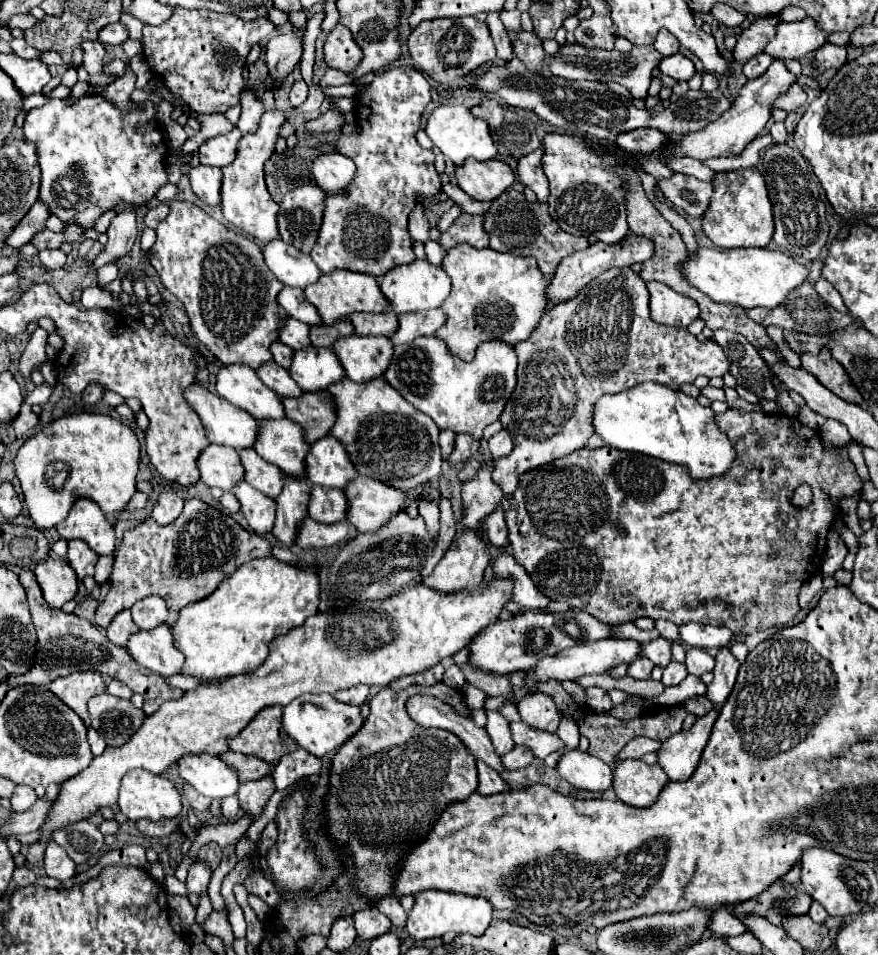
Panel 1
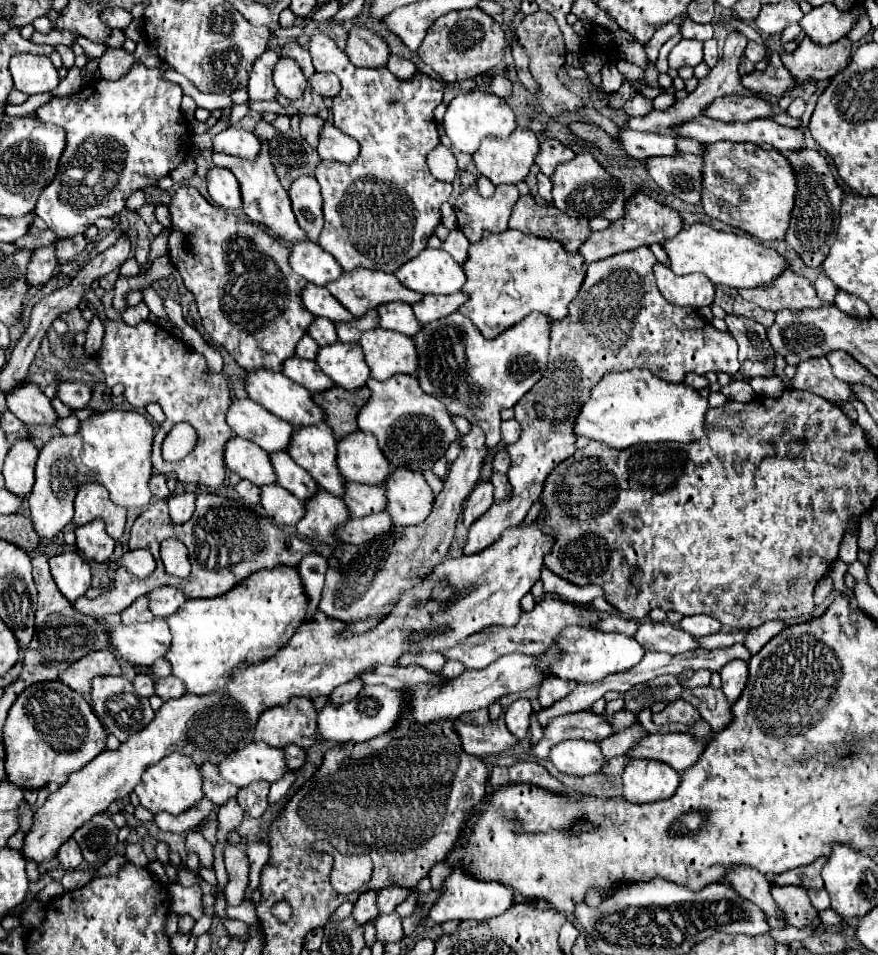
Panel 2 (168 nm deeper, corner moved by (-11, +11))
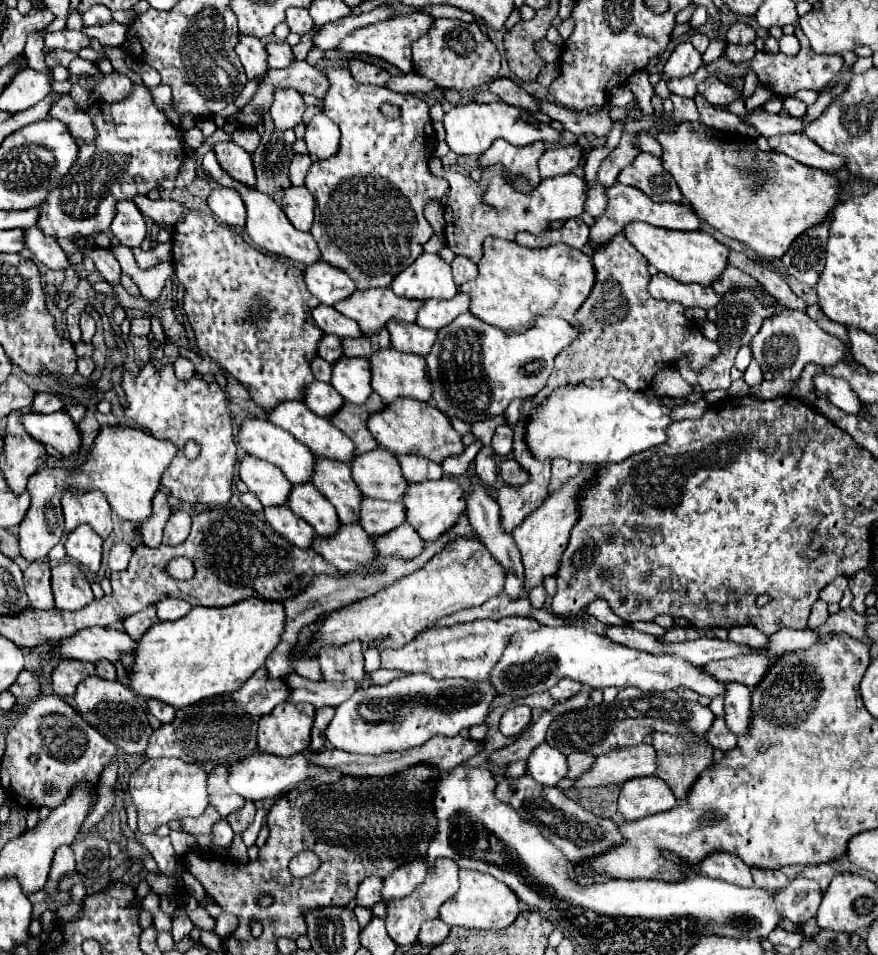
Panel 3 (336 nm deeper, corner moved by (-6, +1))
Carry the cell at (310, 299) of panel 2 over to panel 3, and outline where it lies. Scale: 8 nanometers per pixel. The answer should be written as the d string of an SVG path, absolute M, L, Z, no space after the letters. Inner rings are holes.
M318 305L316 309L312 309L312 317L316 321L316 325L326 331L326 333L334 333L338 337L360 337L362 331L358 327L356 321L344 317L342 313L338 313L334 307L328 305Z

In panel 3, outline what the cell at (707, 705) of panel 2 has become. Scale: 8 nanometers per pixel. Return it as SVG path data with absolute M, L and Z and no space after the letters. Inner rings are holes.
M722 717L714 719L714 725L710 727L710 731L706 733L706 741L720 751L730 751L736 745L736 735L726 727Z

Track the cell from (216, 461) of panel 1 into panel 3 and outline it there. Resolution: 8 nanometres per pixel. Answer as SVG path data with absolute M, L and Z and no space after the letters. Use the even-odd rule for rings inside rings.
M244 457L240 461L240 479L248 489L262 501L264 507L282 507L288 501L292 483L286 481L284 473L258 457Z

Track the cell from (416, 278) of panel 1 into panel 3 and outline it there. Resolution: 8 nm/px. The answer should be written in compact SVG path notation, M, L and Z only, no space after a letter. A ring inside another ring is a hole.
M422 253L394 281L392 291L406 299L450 299L458 293L450 265L432 253Z

